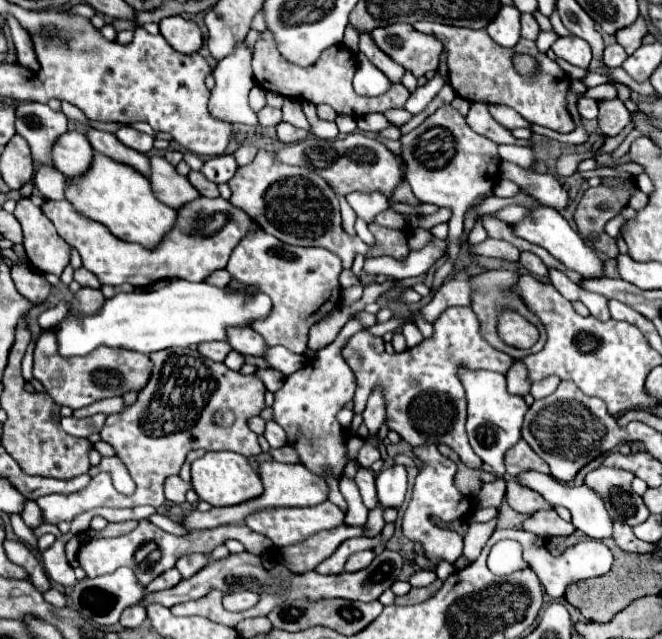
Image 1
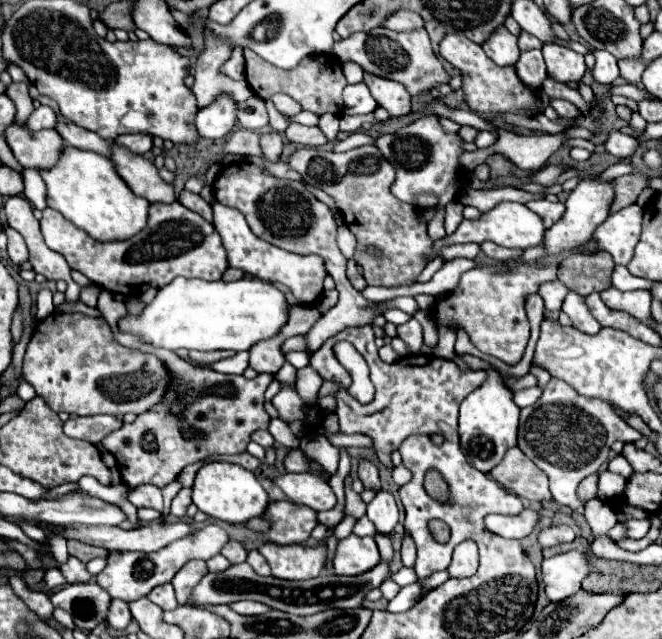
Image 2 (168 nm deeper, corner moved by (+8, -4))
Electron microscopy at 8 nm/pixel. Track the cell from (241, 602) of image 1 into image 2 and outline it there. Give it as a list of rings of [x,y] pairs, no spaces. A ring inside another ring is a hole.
[[[236,602],[236,604],[230,604],[230,608],[238,614],[266,614],[266,612],[270,612],[268,606],[258,604],[258,602]]]

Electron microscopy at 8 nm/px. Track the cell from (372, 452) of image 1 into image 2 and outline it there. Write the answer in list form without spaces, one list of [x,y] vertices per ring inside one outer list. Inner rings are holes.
[[[362,460],[360,468],[358,468],[358,478],[362,480],[366,490],[374,490],[380,492],[380,478],[378,478],[378,468],[374,462],[370,460]]]

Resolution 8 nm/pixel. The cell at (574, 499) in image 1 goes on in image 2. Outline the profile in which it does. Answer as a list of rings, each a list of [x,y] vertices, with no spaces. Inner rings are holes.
[[[604,470],[600,474],[600,480],[598,480],[598,500],[606,502],[610,498],[616,498],[622,494],[622,488],[624,488],[626,480],[620,476],[620,474],[614,474],[610,470]]]

